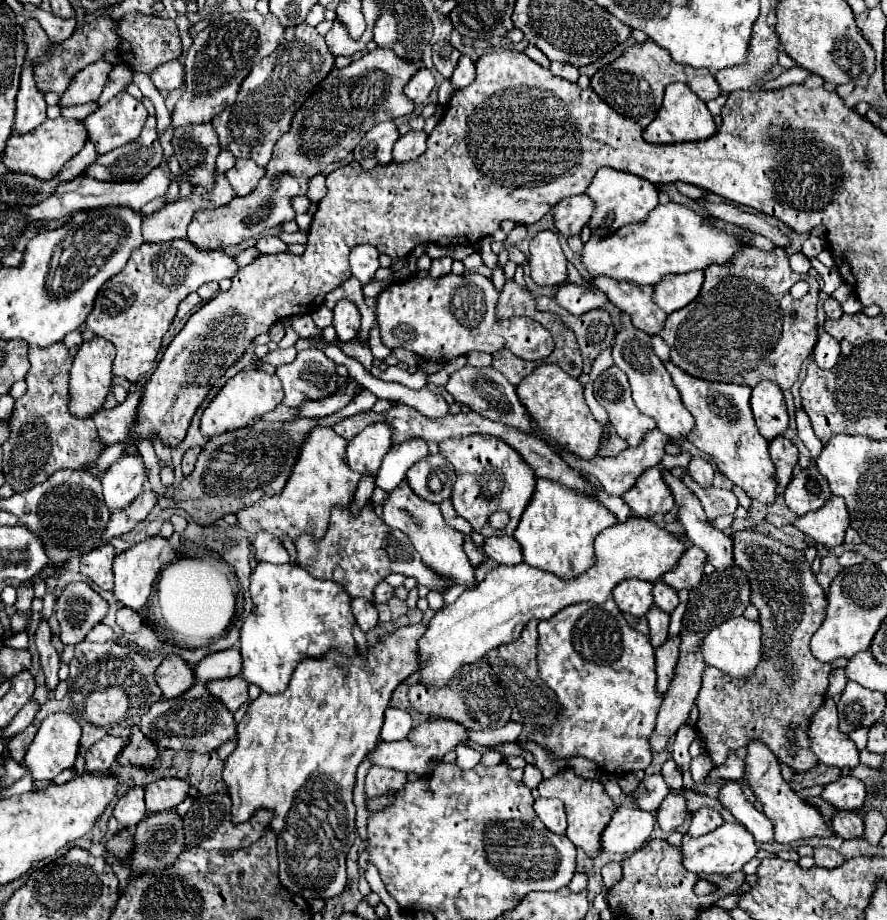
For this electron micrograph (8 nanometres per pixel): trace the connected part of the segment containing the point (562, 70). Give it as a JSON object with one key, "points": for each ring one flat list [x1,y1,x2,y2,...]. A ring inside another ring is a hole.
{"points":[[553,61,551,67,549,67,557,77,563,77,571,83,577,83,577,77,579,77,579,69,573,67,573,65,561,65,559,61]]}

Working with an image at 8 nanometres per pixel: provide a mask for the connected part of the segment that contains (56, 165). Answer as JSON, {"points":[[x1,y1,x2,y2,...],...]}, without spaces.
{"points":[[63,117,47,119,31,133,13,135,1,159,7,163,7,167,13,173,27,173,37,179,53,179,61,171,61,167,83,149,85,141,89,141,89,133,85,133,83,121,63,119]]}

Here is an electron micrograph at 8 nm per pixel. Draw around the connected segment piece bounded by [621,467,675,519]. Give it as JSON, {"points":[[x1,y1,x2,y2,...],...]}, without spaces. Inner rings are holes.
{"points":[[651,467,647,469,635,485,621,495,621,499,631,507,631,511,639,517,653,517,655,513,667,513,675,507,673,495,667,489,661,469]]}

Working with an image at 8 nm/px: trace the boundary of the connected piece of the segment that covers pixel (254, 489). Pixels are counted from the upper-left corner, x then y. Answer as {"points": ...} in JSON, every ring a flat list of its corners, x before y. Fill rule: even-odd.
{"points":[[361,389,361,393,357,393,345,409,341,409,337,415,333,413,331,417,305,417,275,423,257,419,255,423,243,429,229,431,209,439,195,463,193,473,187,475,173,493,177,507,183,509,195,523,211,525,223,519,227,513,237,513,241,509,247,509,249,505,255,505,255,501,259,501,265,495,279,493,285,487,285,481,289,479,289,473,297,461,297,453,301,451,301,441,305,439,307,429,315,429,317,425,333,427,337,421,345,417,369,411,375,401,377,397,369,389]]}

